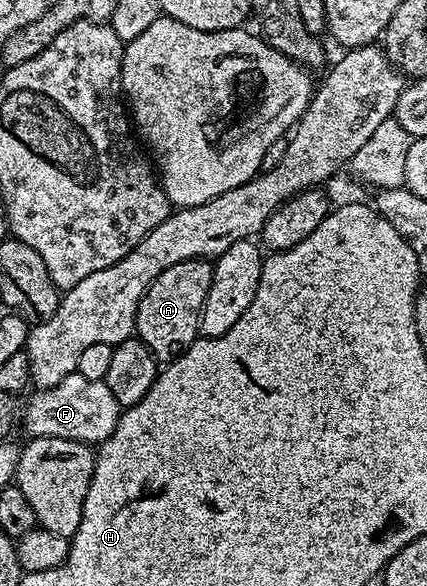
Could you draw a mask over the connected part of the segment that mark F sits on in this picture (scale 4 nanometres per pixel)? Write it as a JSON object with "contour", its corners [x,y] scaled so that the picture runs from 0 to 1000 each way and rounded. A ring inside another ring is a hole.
{"contour":[[[173,633],[122,662],[77,671],[56,689],[56,730],[68,746],[164,747],[208,761],[232,761],[267,741],[267,727],[276,727],[286,698],[244,648],[192,645],[192,638]]]}

